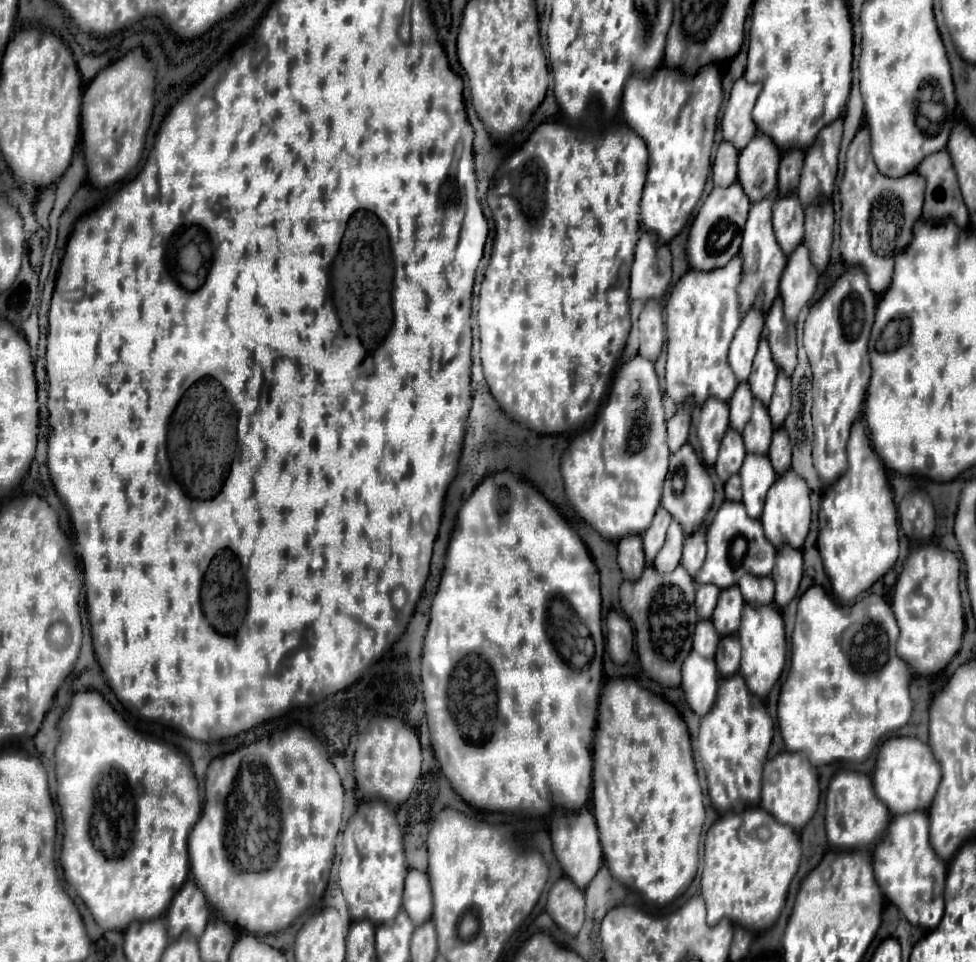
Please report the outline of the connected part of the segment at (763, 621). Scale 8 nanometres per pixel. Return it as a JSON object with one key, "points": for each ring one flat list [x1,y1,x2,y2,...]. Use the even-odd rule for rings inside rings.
{"points":[[746,604,738,638,740,638,740,646,742,646,740,674,746,680,748,690,754,696,766,700,786,666,786,638,784,638,784,622,782,622,780,612,772,604,762,606,762,608,750,608]]}

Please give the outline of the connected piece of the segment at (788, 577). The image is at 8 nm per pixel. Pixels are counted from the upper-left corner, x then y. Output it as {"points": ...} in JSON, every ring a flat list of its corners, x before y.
{"points":[[786,546,776,554,776,566,772,572,772,580,776,584,774,606,778,610,782,610,796,596,800,580,802,580,802,554,800,554,800,550]]}

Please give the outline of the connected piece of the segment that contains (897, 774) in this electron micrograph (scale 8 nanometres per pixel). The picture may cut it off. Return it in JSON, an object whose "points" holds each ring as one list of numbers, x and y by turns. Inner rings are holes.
{"points":[[890,738,880,746,876,768,874,768,874,792,878,792,878,798,890,808,892,816,908,814,914,810,928,810,936,788,940,784,942,772,940,764,934,758,928,744,920,742,918,738]]}

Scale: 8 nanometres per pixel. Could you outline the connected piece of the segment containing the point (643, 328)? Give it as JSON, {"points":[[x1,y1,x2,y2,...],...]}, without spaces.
{"points":[[646,304,640,314,640,356,656,362,664,346,662,304]]}

